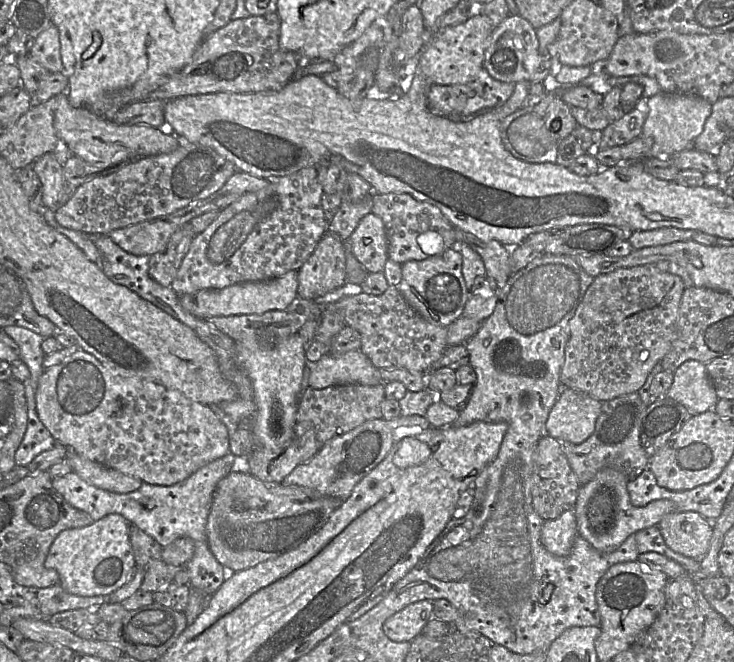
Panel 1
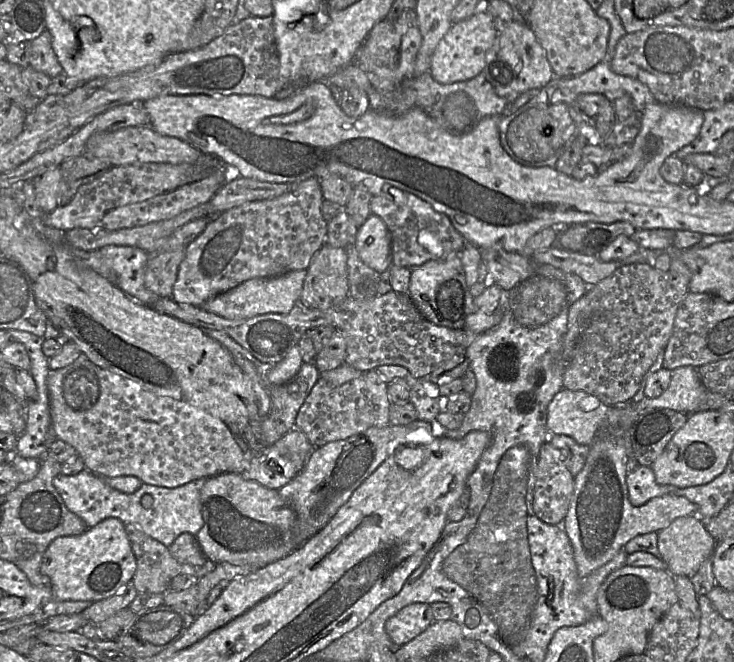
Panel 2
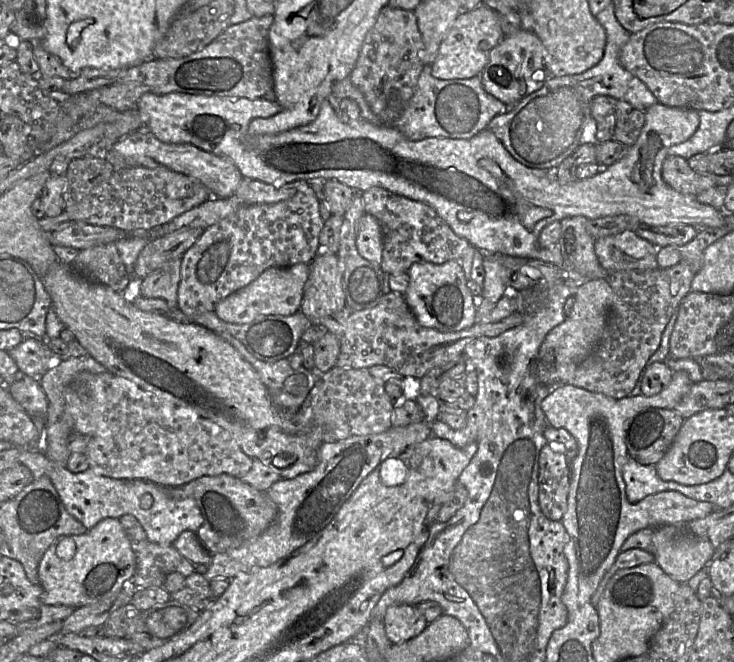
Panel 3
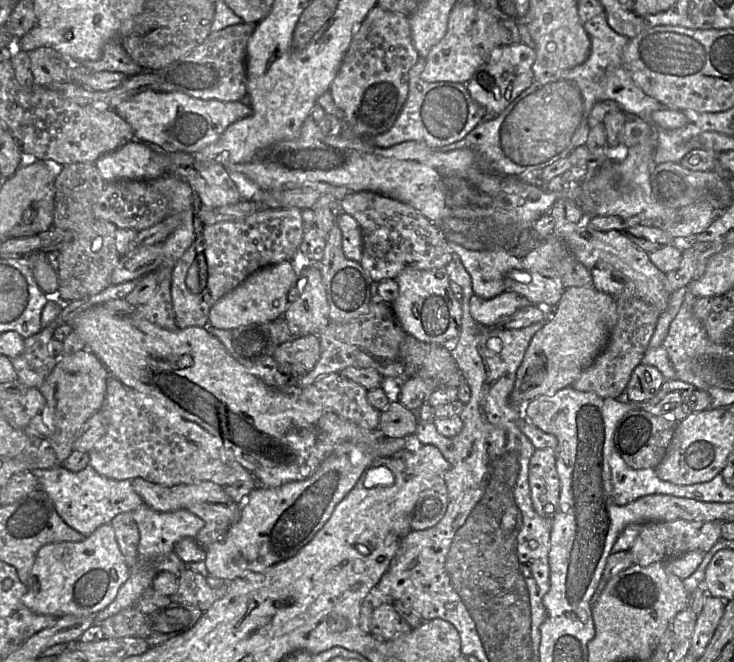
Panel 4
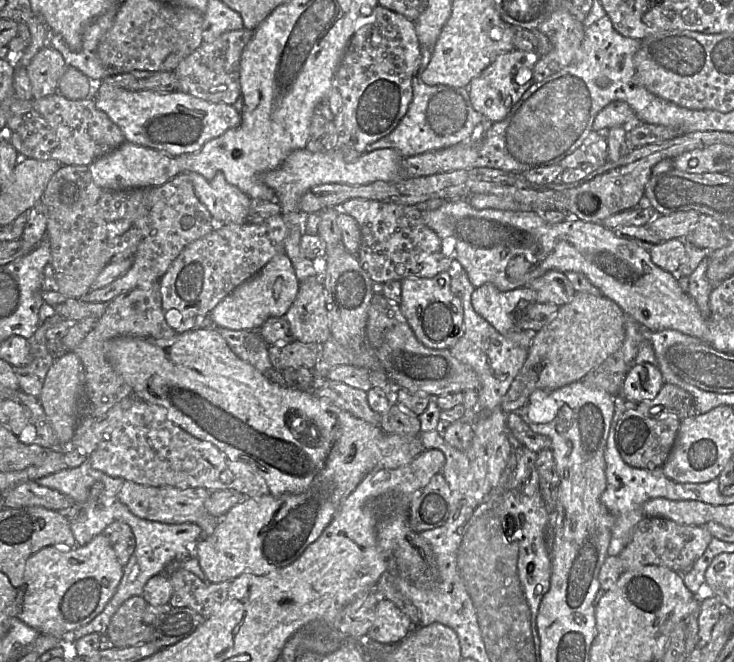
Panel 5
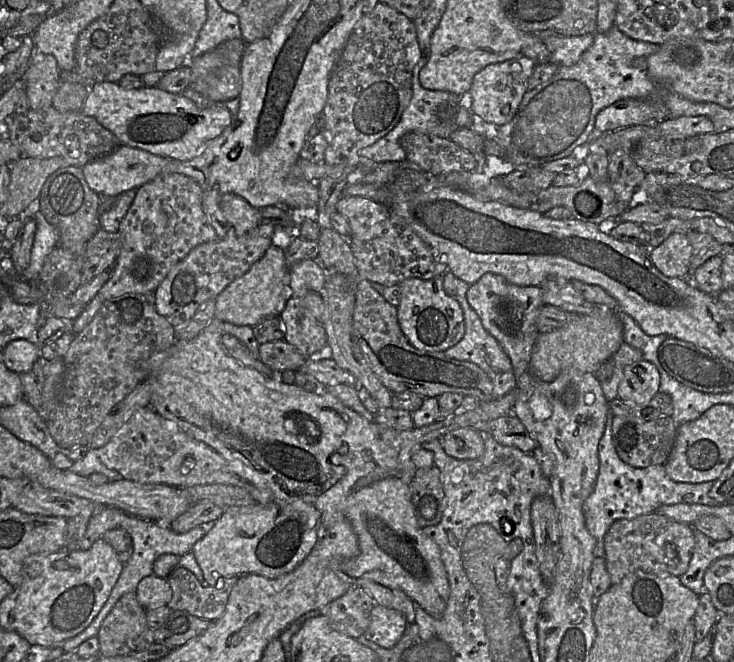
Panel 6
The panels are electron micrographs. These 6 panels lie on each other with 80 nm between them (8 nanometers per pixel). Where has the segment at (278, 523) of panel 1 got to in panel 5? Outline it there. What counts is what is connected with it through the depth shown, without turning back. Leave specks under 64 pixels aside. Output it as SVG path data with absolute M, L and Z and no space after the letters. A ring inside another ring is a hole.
M126 480L118 492L119 500L137 517L166 524L196 523L201 528L201 538L210 536L219 521L205 508L205 501L209 495L210 491L204 488L148 486Z

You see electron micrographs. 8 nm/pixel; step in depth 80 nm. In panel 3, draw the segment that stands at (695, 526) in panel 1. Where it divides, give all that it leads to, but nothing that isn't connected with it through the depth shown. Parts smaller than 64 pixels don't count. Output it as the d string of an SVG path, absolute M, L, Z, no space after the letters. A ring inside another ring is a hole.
M665 525L654 529L655 562L680 584L687 583L712 560L716 550L713 545L689 533L685 525Z

